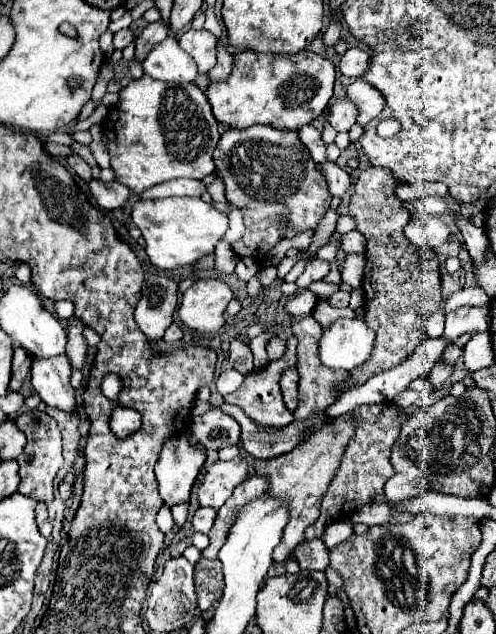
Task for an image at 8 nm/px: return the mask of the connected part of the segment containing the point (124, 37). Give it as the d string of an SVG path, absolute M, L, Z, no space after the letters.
M124 28L114 34L114 48L126 48L130 42L136 40L136 34L132 28Z

